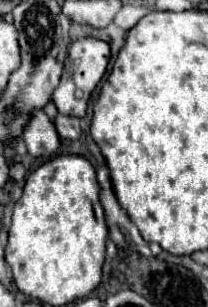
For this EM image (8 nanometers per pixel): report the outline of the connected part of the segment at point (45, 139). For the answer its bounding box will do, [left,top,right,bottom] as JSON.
[23,111,61,157]

